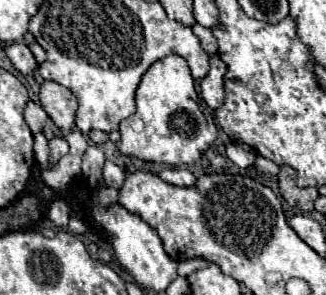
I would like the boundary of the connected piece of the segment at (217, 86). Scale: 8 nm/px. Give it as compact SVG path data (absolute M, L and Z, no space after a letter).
M217 54L209 56L209 64L211 70L201 82L201 98L207 102L209 108L217 110L223 104L223 76L227 72L227 66Z

